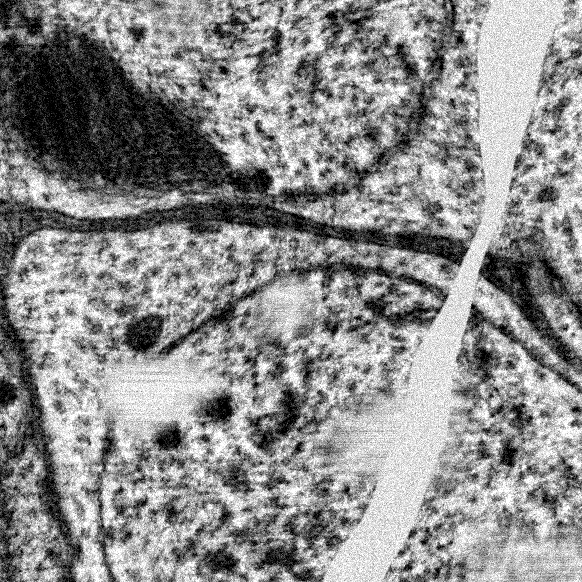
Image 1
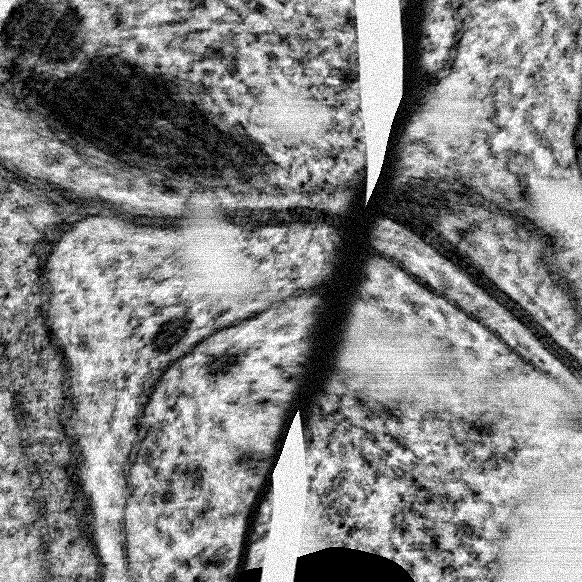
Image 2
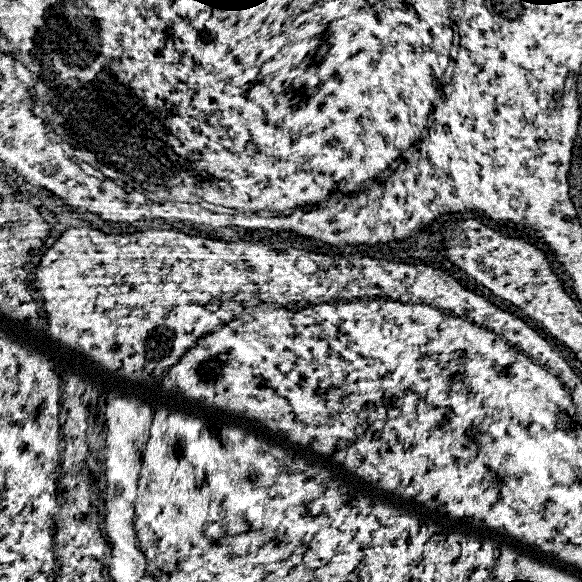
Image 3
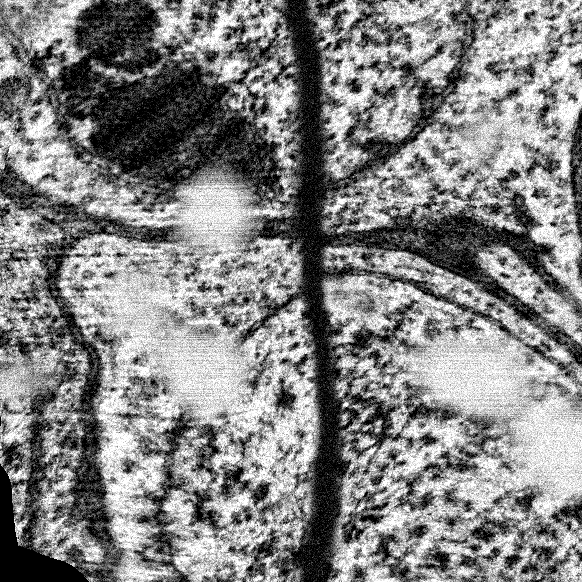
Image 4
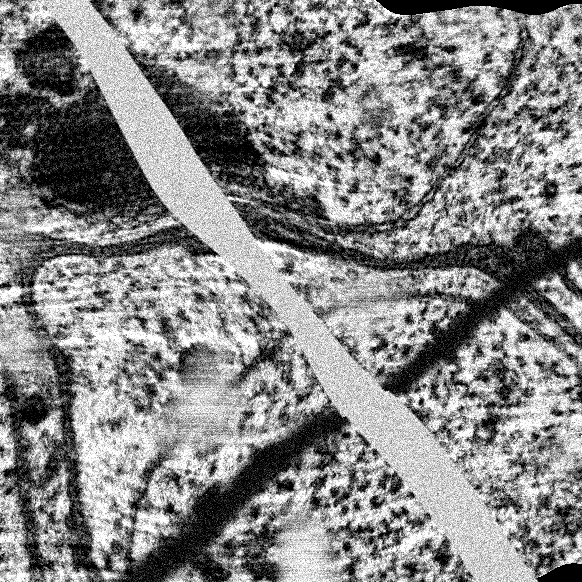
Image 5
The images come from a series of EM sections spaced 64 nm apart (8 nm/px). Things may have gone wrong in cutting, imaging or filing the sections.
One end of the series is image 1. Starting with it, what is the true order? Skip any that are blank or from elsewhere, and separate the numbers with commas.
1, 5, 4, 2, 3

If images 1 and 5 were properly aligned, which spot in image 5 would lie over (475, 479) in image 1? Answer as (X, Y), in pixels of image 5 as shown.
(458, 445)

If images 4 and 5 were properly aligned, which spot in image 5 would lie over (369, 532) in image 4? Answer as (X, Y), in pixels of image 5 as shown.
(396, 544)

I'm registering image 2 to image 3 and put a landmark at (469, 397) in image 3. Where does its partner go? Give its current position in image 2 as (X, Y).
(464, 390)

